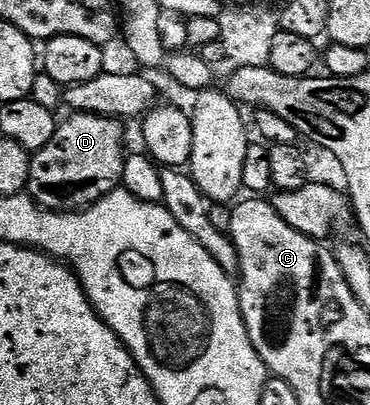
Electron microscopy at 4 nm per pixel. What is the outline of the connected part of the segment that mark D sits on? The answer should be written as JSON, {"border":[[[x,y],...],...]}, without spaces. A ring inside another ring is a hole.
{"border":[[[74,113],[71,119],[62,119],[56,133],[44,149],[33,152],[30,160],[30,181],[32,197],[39,207],[46,207],[49,211],[81,211],[97,200],[102,199],[121,184],[127,152],[122,151],[123,120],[110,119],[106,115],[84,115]]]}

